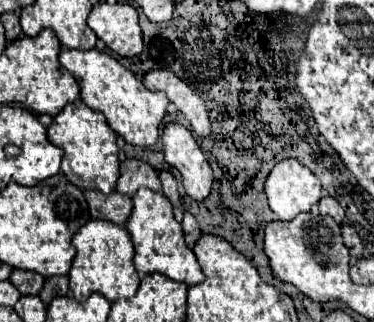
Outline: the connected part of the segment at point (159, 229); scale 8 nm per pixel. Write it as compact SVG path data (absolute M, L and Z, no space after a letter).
M142 187L132 197L132 203L134 203L134 207L132 207L132 213L126 221L126 229L128 229L132 243L134 243L134 251L136 251L134 265L136 265L138 273L146 275L146 273L158 271L158 273L162 273L174 281L182 281L186 285L202 283L204 273L202 273L192 249L184 243L182 227L172 215L170 201L162 193Z

